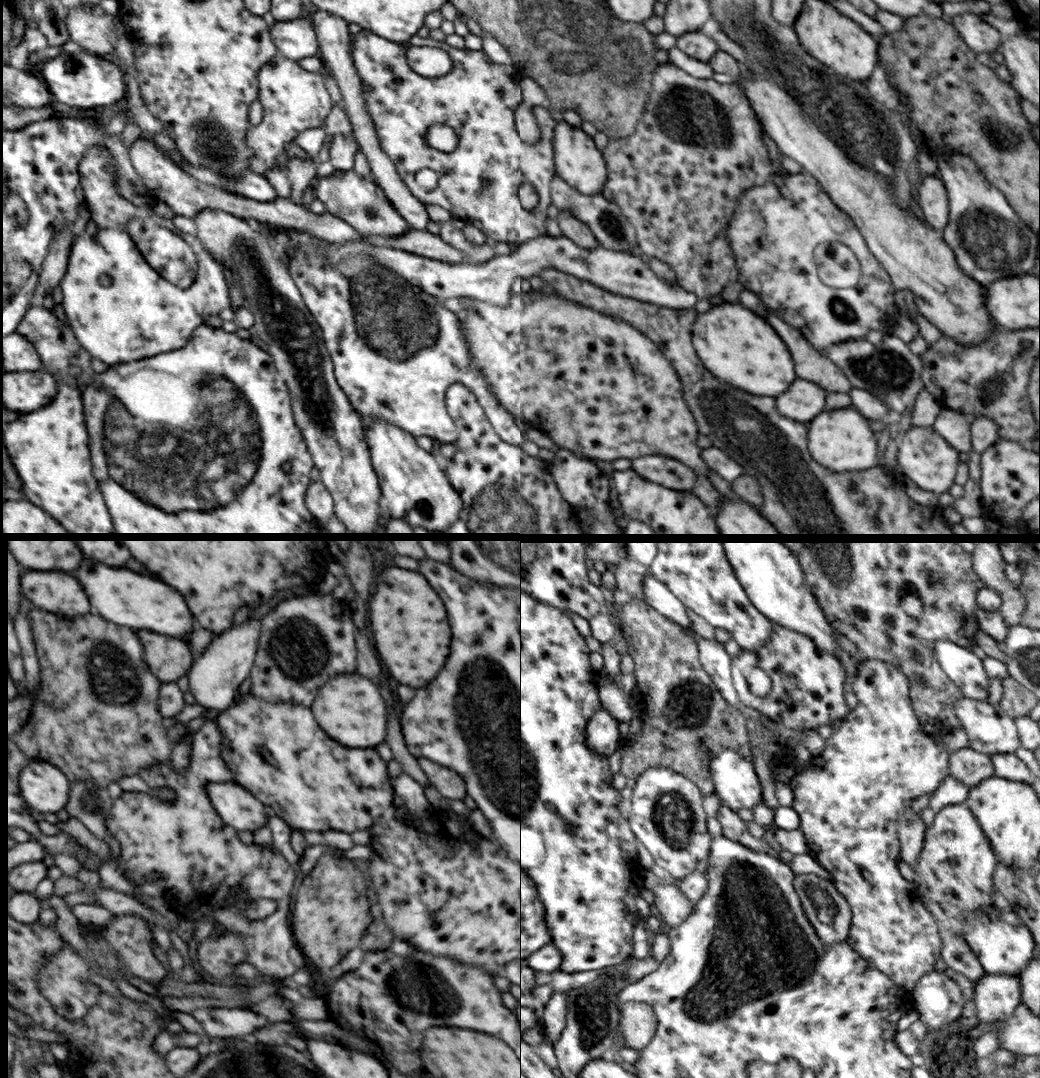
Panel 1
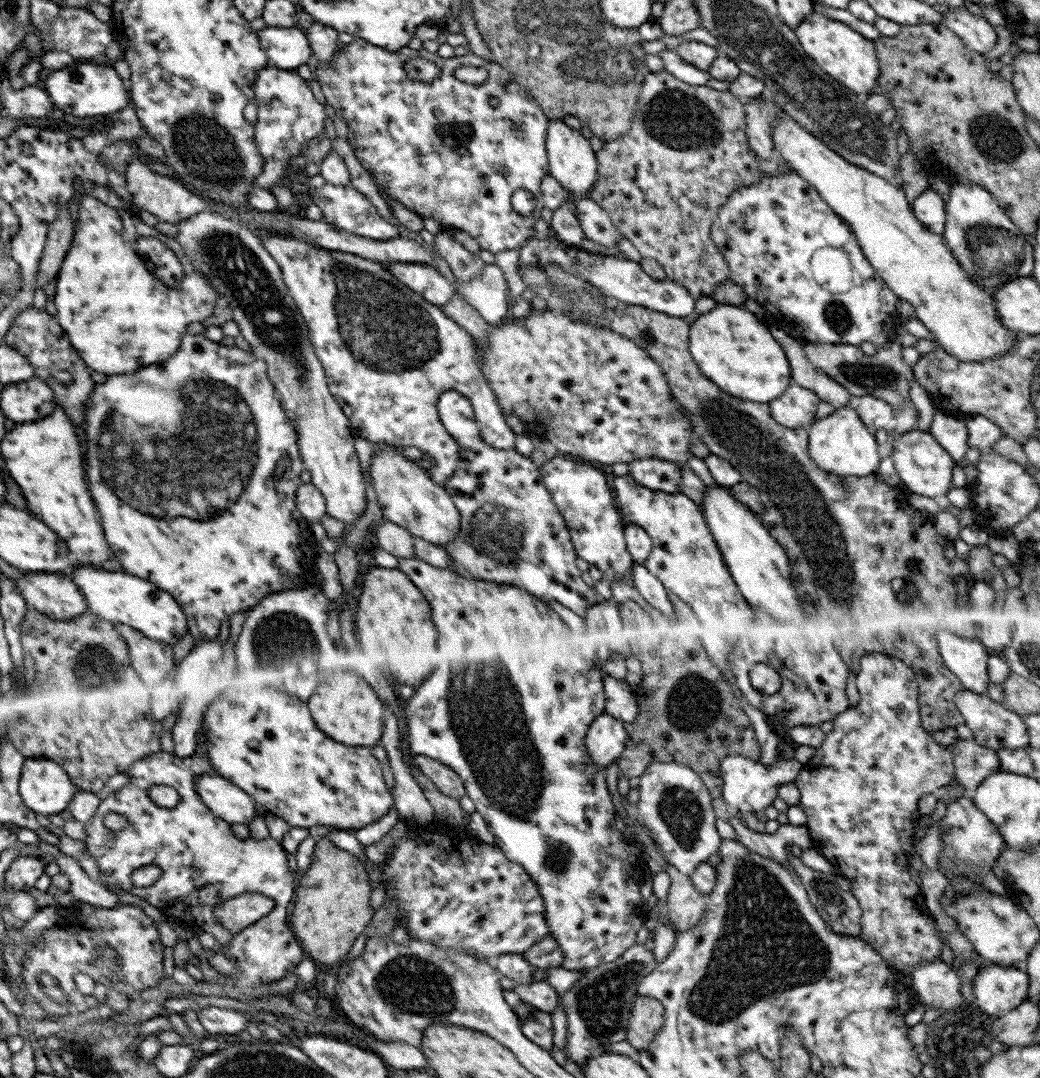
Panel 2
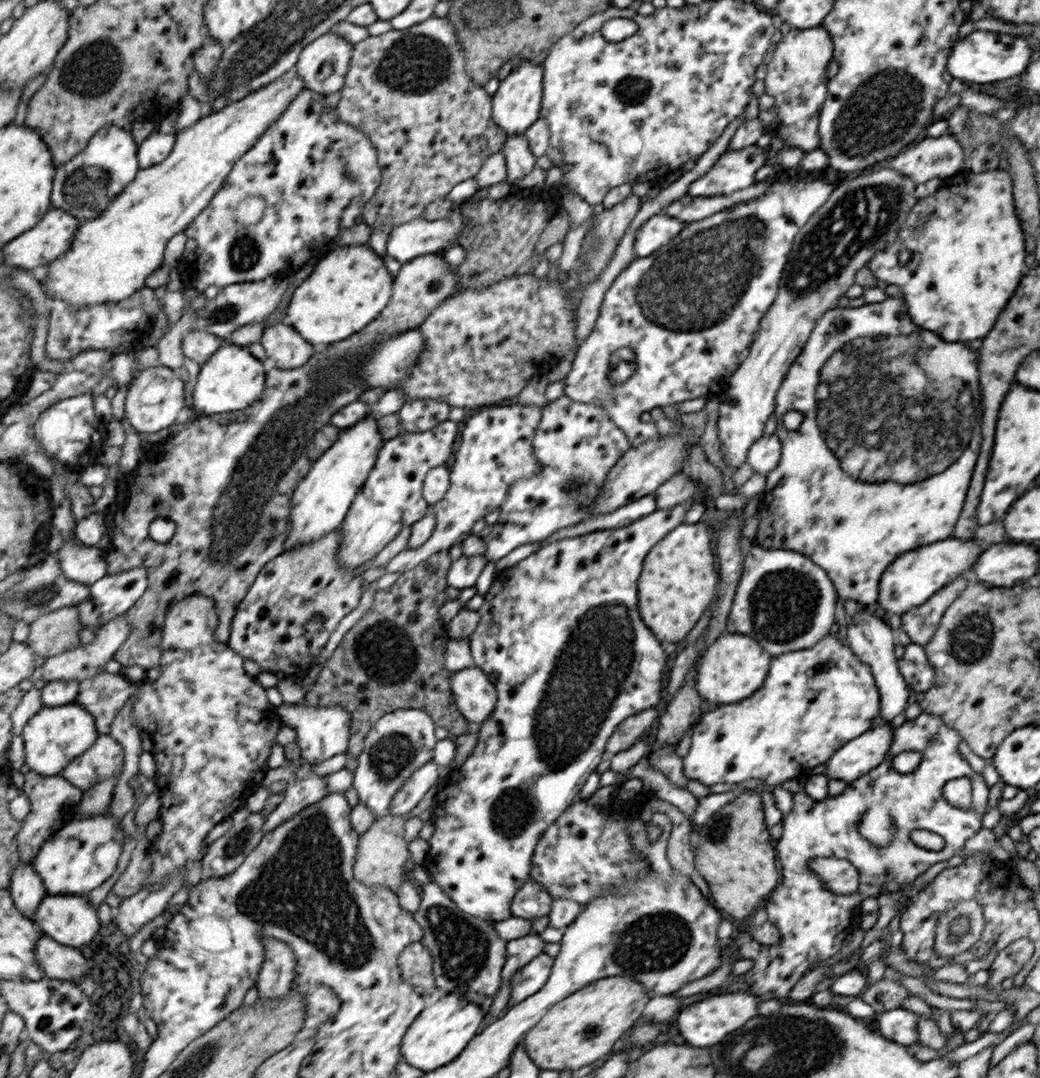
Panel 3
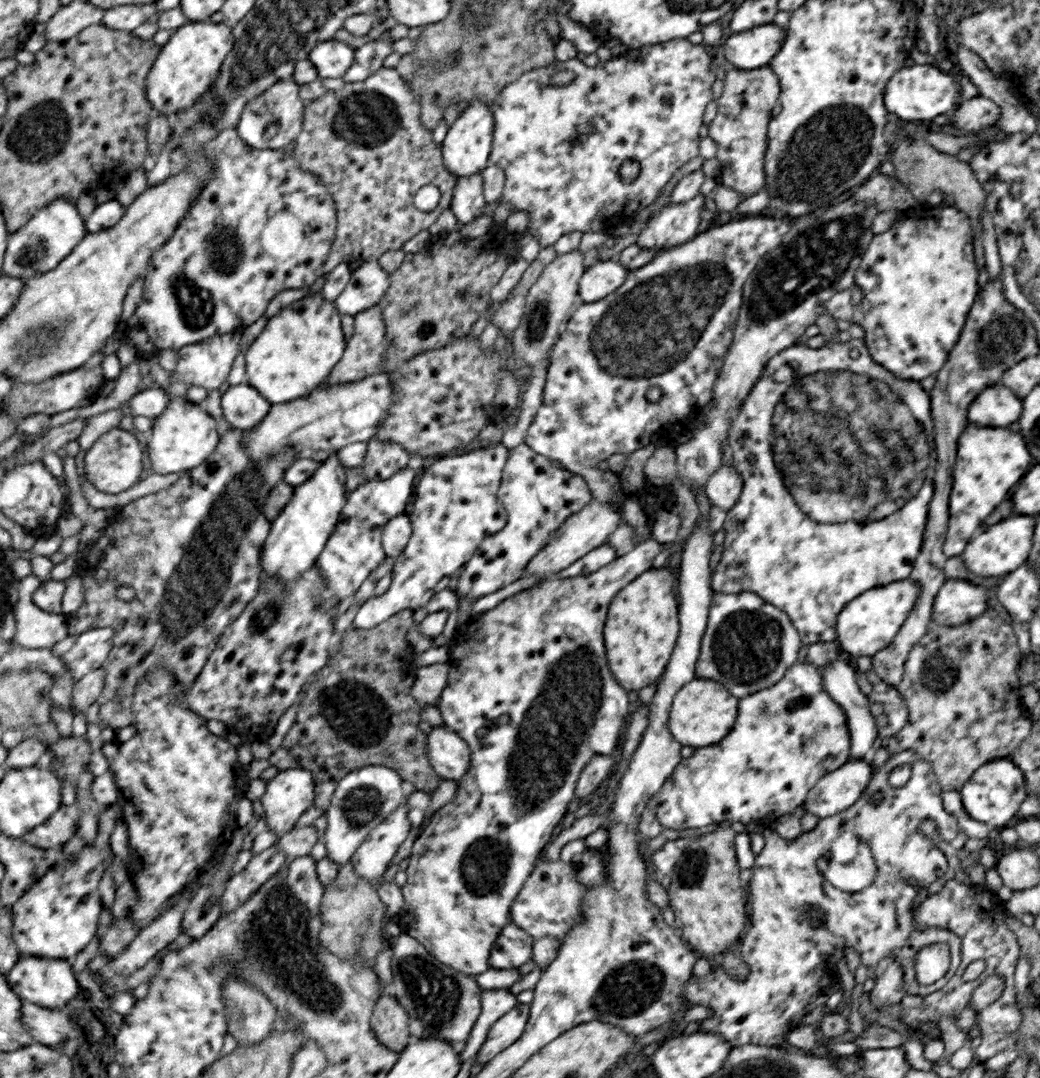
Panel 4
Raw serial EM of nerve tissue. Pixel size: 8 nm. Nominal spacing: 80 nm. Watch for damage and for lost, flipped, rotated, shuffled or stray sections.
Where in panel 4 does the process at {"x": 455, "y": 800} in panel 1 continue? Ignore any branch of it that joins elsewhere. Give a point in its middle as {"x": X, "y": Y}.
{"x": 599, "y": 767}

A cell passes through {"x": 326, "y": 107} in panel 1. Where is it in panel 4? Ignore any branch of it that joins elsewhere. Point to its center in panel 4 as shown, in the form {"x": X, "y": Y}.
{"x": 740, "y": 129}

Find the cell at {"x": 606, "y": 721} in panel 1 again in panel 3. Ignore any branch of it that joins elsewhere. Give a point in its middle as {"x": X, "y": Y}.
{"x": 475, "y": 696}

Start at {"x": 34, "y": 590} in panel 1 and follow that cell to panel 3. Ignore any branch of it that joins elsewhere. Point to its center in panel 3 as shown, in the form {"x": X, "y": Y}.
{"x": 1003, "y": 565}

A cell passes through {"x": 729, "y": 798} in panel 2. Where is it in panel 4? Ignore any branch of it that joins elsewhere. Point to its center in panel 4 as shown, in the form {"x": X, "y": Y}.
{"x": 290, "y": 794}

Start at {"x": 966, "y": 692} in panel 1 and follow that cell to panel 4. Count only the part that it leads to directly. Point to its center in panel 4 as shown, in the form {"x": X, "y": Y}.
{"x": 83, "y": 653}

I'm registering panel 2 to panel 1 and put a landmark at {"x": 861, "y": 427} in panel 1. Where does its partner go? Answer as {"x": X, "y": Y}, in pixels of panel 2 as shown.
{"x": 858, "y": 432}

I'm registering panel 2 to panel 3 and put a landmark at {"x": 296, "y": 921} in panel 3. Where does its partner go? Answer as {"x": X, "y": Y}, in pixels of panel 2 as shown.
{"x": 772, "y": 979}

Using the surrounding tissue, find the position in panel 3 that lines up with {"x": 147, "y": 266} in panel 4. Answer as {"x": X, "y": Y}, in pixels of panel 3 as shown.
{"x": 196, "y": 204}

